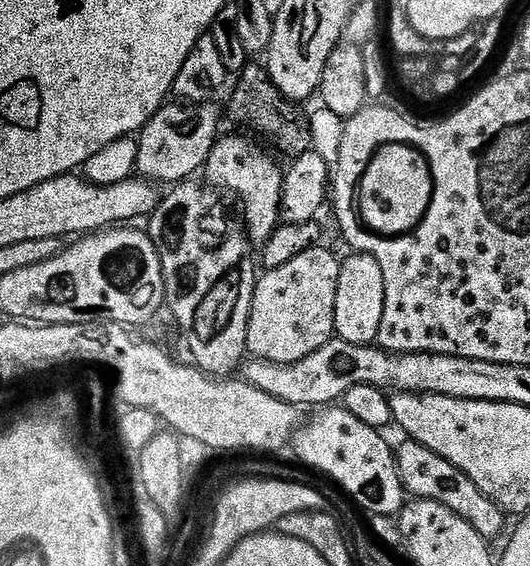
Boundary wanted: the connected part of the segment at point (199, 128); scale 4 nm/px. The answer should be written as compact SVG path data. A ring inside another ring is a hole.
M164 104L137 135L138 177L152 183L178 184L194 179L204 169L209 152L215 147L221 110L215 104Z

